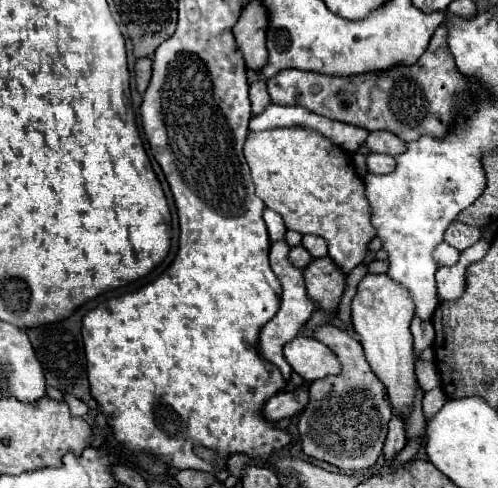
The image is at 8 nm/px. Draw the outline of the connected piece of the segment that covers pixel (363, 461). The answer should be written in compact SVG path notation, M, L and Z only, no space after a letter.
M323 324L315 328L313 338L329 346L339 356L341 372L337 376L311 382L309 386L309 404L299 418L303 452L343 470L365 470L377 462L383 450L387 422L391 420L387 388L367 364L363 348L355 336L333 324L329 324L329 328Z

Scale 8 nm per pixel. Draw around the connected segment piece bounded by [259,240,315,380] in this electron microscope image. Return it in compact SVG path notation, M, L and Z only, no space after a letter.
M285 240L271 244L271 252L269 252L271 270L277 274L283 292L281 292L281 306L279 306L277 314L275 314L275 316L261 328L261 332L259 332L259 354L261 354L265 360L269 360L271 364L275 364L275 366L281 370L281 374L283 374L285 380L289 380L289 376L291 376L293 370L289 368L287 360L283 358L281 348L283 348L283 344L287 344L289 340L293 340L293 338L299 334L299 328L309 320L311 312L315 310L315 304L313 304L313 302L307 298L307 294L305 294L303 274L301 274L301 270L297 270L297 268L293 268L293 266L289 264L287 252L289 252L289 246L287 246Z

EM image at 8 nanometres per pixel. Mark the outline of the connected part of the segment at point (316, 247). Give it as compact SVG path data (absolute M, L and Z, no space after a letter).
M303 236L301 246L303 246L313 258L325 258L325 254L327 254L327 244L325 244L325 240L319 238L319 236Z

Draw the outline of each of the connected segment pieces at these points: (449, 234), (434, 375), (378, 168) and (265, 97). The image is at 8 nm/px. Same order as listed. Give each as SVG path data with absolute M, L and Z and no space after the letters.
M453 222L445 232L445 242L457 248L459 252L473 246L479 238L481 238L481 230L475 226L467 226L463 222Z
M419 362L417 366L417 380L421 384L421 388L427 392L435 386L441 386L441 378L439 378L439 372L437 372L437 366L433 362Z
M367 154L367 172L373 174L389 174L395 168L395 160L393 156L387 154Z
M257 80L257 82L251 84L249 98L251 98L253 114L261 114L271 104L271 98L269 98L269 92L267 92L267 86L265 86L263 80Z

